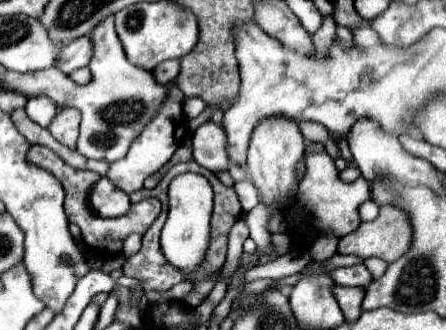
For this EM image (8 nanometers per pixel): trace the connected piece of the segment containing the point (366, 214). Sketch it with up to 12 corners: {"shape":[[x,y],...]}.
{"shape":[[365,201],[359,207],[363,221],[373,221],[379,215],[375,201]]}

